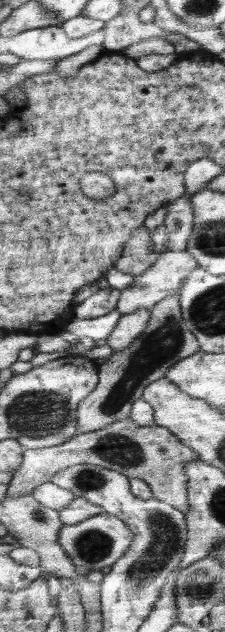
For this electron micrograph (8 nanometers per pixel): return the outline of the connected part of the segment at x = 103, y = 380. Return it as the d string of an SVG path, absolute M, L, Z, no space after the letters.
M180 296L163 300L151 308L152 321L141 337L129 348L115 351L100 367L99 386L83 401L79 408L78 435L97 433L108 426L131 417L137 401L149 385L168 376L177 362L201 351L199 337L187 325Z

